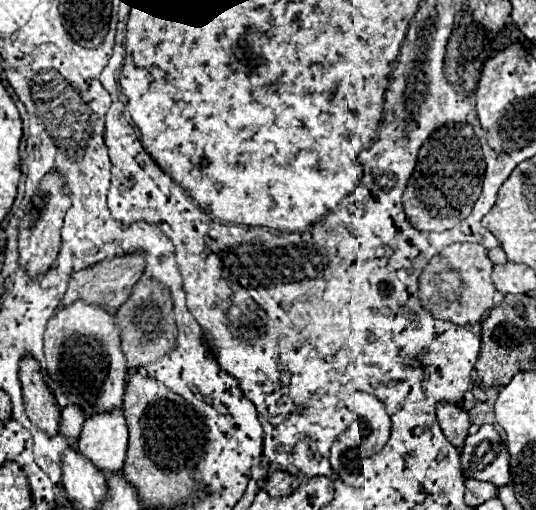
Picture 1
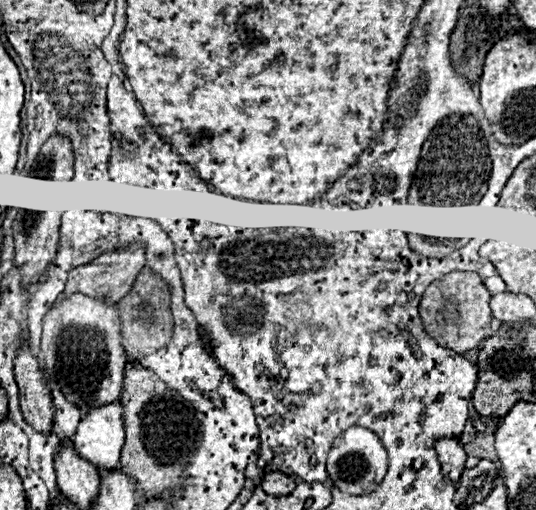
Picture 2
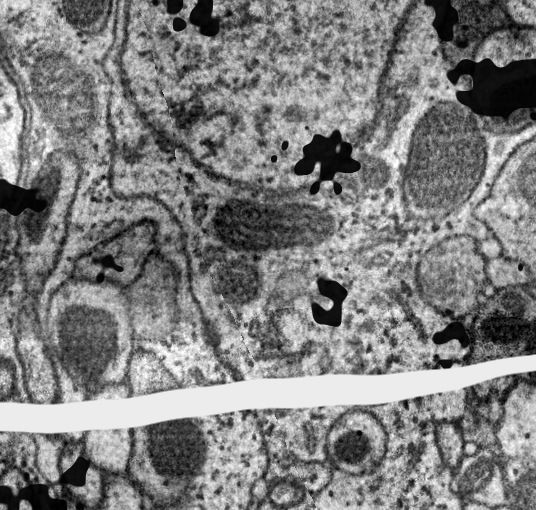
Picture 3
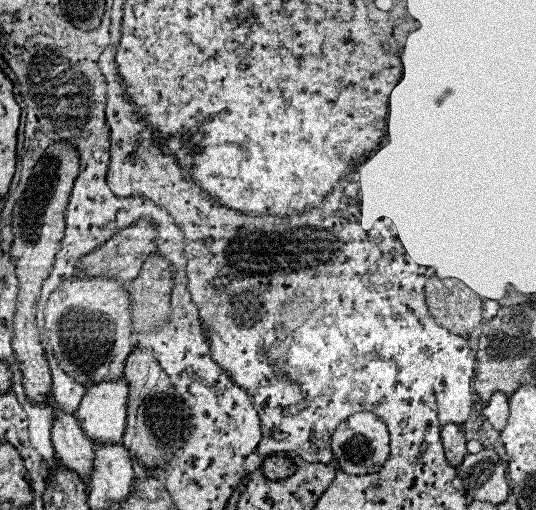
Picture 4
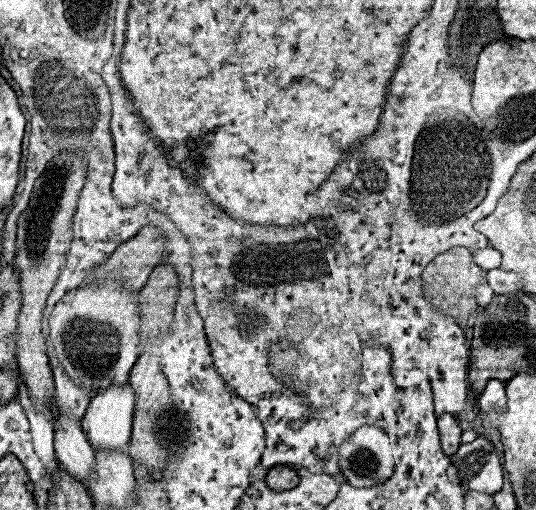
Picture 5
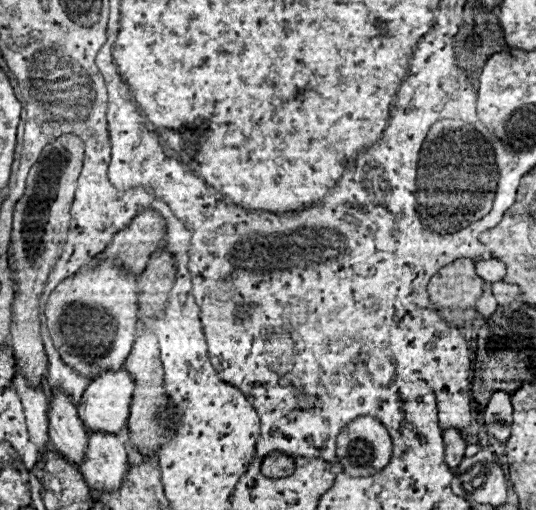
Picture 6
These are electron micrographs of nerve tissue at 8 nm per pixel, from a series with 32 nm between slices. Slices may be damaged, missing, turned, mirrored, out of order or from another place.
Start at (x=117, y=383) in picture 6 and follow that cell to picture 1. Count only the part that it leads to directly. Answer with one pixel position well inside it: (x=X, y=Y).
(x=103, y=439)

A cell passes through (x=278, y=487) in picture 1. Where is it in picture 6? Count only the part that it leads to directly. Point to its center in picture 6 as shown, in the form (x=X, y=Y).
(x=277, y=465)

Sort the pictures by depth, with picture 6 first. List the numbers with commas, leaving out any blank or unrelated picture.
6, 5, 4, 3, 2, 1

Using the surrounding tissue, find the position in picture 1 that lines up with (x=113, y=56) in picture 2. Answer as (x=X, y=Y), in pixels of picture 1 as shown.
(x=112, y=86)

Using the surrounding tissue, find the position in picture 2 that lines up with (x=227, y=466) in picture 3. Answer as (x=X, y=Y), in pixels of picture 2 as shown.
(x=220, y=447)

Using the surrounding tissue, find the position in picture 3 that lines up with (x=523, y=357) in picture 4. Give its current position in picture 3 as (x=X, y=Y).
(x=518, y=339)

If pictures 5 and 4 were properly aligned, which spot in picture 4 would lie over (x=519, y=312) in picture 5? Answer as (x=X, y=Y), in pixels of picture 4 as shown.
(x=523, y=324)

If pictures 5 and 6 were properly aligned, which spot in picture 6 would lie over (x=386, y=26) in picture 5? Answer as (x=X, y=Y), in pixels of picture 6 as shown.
(x=390, y=38)

